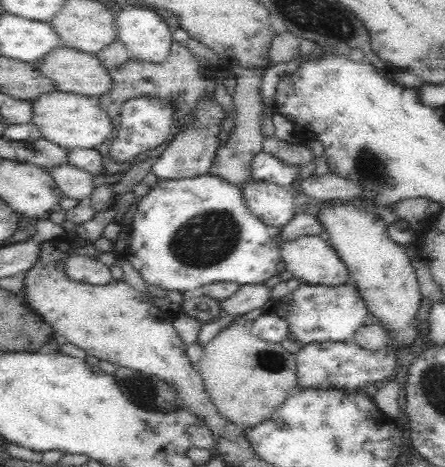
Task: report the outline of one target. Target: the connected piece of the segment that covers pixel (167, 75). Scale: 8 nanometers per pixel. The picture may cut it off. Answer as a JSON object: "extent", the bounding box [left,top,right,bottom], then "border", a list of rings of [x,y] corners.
{"extent":[96,40,209,175],"border":[[[175,40],[170,48],[170,55],[167,56],[165,63],[154,64],[145,60],[131,58],[125,65],[108,70],[112,77],[113,87],[110,92],[100,97],[100,106],[113,120],[113,135],[110,135],[105,143],[98,145],[96,148],[103,156],[104,167],[106,167],[106,173],[109,175],[117,173],[117,161],[110,156],[110,146],[117,138],[121,107],[127,99],[144,95],[145,97],[158,97],[161,101],[170,101],[178,109],[176,111],[177,119],[175,120],[176,128],[179,127],[178,123],[183,121],[181,115],[187,115],[199,103],[199,99],[209,91],[209,87],[201,87],[201,83],[205,79],[209,79],[209,73],[203,71],[204,66],[195,59],[187,44]]]}

